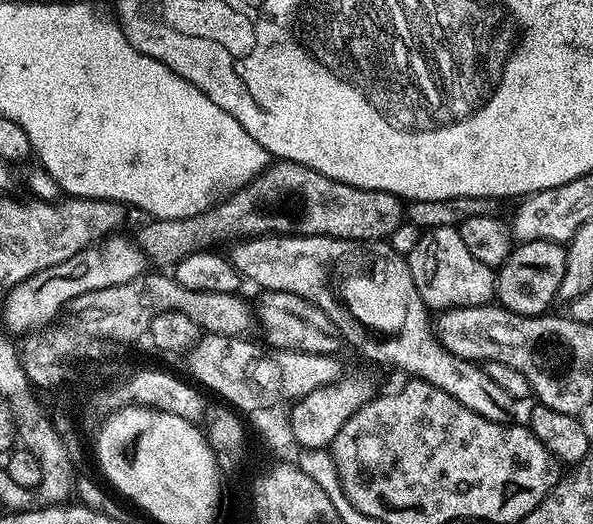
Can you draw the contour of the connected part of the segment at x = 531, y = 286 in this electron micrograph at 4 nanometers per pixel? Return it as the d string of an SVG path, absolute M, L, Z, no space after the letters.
M524 241L515 244L508 259L497 266L494 291L497 304L525 317L541 317L558 297L565 273L566 250L557 241Z

